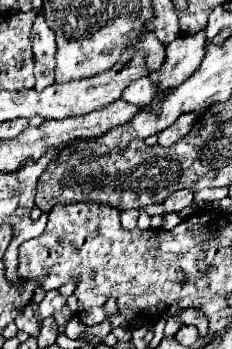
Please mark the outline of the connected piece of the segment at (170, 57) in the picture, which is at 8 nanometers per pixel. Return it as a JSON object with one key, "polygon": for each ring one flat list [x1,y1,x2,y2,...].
{"polygon":[[205,30,195,36,179,36,171,44,167,44,167,56,159,70,149,74,149,80,159,88,177,88,195,68,199,66,199,60,203,60,203,52,207,46]]}

